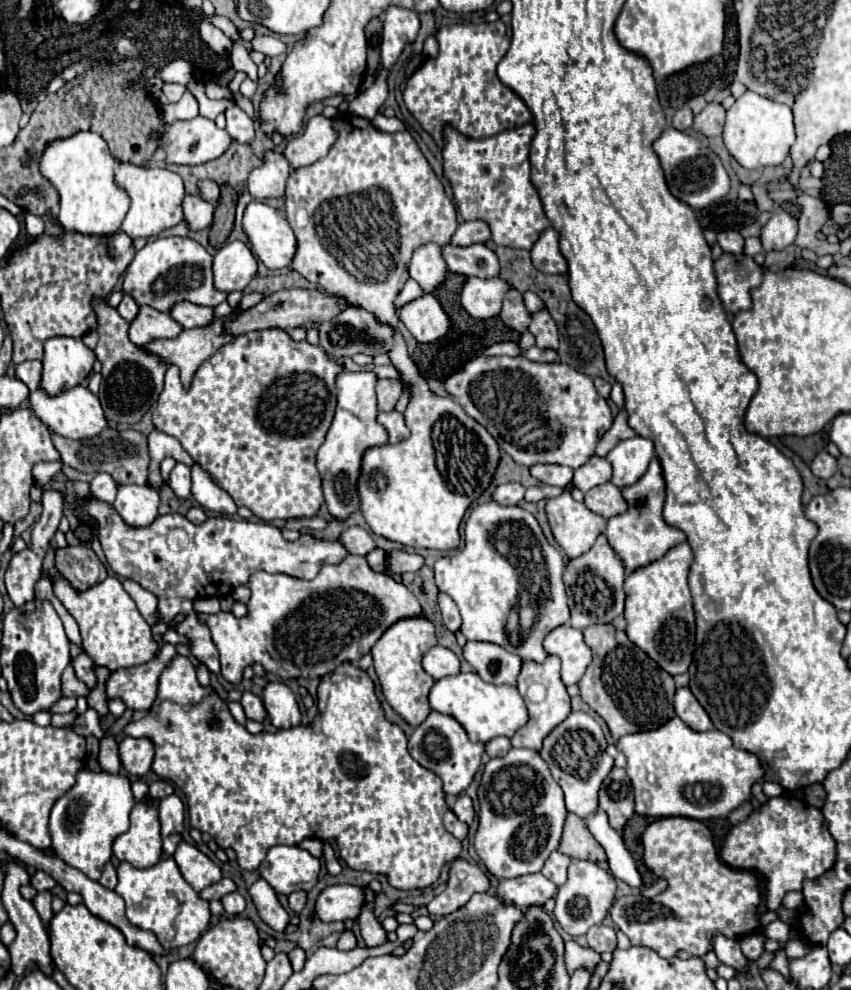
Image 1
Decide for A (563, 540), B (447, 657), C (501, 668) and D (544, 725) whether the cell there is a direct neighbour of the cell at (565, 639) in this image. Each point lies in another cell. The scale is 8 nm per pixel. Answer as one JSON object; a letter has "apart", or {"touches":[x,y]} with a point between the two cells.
{"A":"apart","B":"apart","C":"apart","D":{"touches":[559,669]}}

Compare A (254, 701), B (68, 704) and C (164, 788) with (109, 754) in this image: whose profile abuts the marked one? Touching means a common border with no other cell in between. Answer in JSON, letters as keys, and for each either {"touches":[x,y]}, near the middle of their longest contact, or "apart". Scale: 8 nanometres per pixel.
{"A":"apart","B":"apart","C":"apart"}

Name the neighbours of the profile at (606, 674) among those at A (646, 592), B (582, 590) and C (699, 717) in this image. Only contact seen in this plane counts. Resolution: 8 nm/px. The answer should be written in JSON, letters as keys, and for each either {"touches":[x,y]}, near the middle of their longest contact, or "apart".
{"A":{"touches":[647,654]},"B":{"touches":[596,623]},"C":{"touches":[673,702]}}

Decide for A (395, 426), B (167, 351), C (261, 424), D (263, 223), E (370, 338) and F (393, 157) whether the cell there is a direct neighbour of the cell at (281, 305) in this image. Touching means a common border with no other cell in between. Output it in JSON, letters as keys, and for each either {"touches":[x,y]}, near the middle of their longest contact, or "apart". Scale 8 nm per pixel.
{"A":"apart","B":{"touches":[225,332]},"C":{"touches":[261,329]},"D":"apart","E":{"touches":[336,316]},"F":{"touches":[334,293]}}

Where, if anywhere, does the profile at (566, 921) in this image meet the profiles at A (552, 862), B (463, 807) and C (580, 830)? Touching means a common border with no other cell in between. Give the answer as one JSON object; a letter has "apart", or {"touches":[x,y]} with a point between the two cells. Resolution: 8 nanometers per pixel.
{"A":{"touches":[567,873]},"B":"apart","C":{"touches":[585,860]}}

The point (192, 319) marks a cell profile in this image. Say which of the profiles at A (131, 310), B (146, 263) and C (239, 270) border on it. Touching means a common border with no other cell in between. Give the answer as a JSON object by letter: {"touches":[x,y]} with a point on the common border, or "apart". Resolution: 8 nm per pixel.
{"A":"apart","B":{"touches":[191,302]},"C":"apart"}

